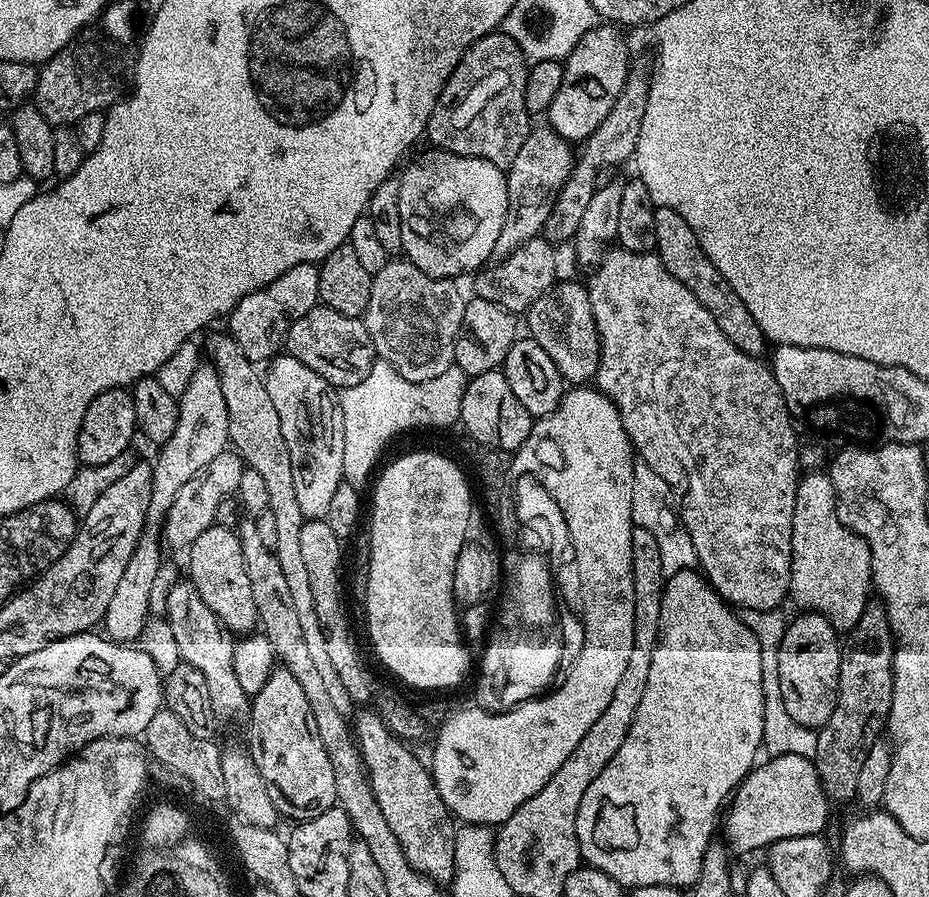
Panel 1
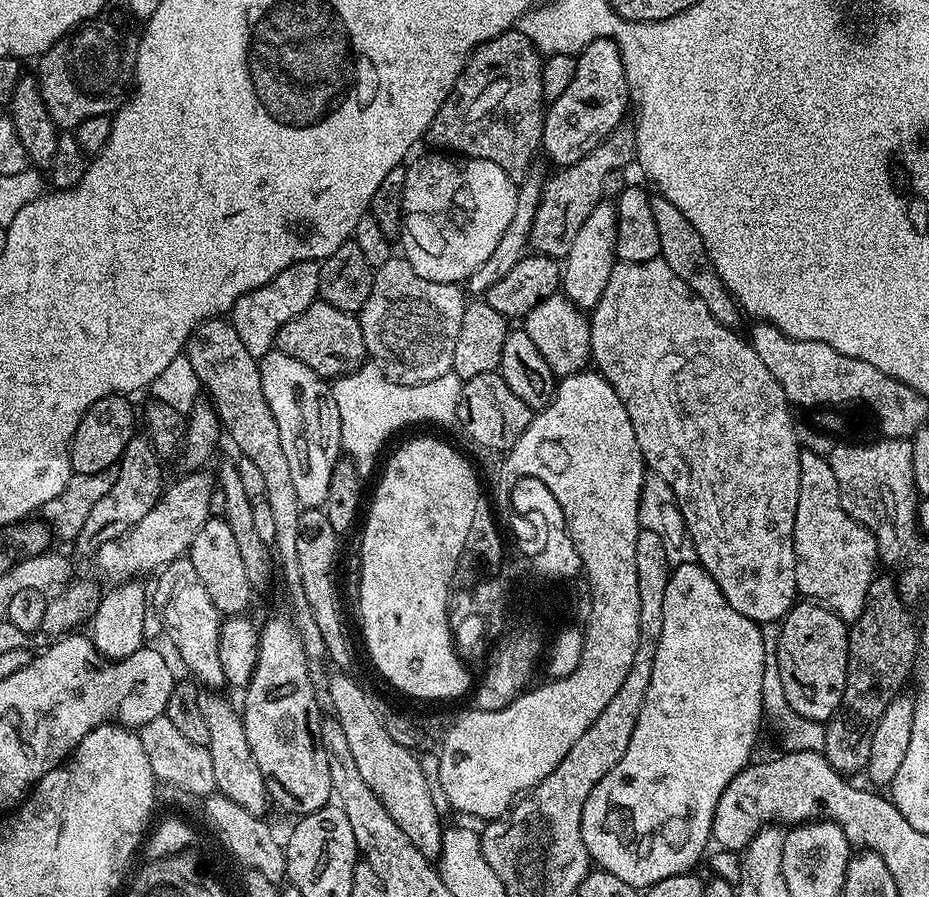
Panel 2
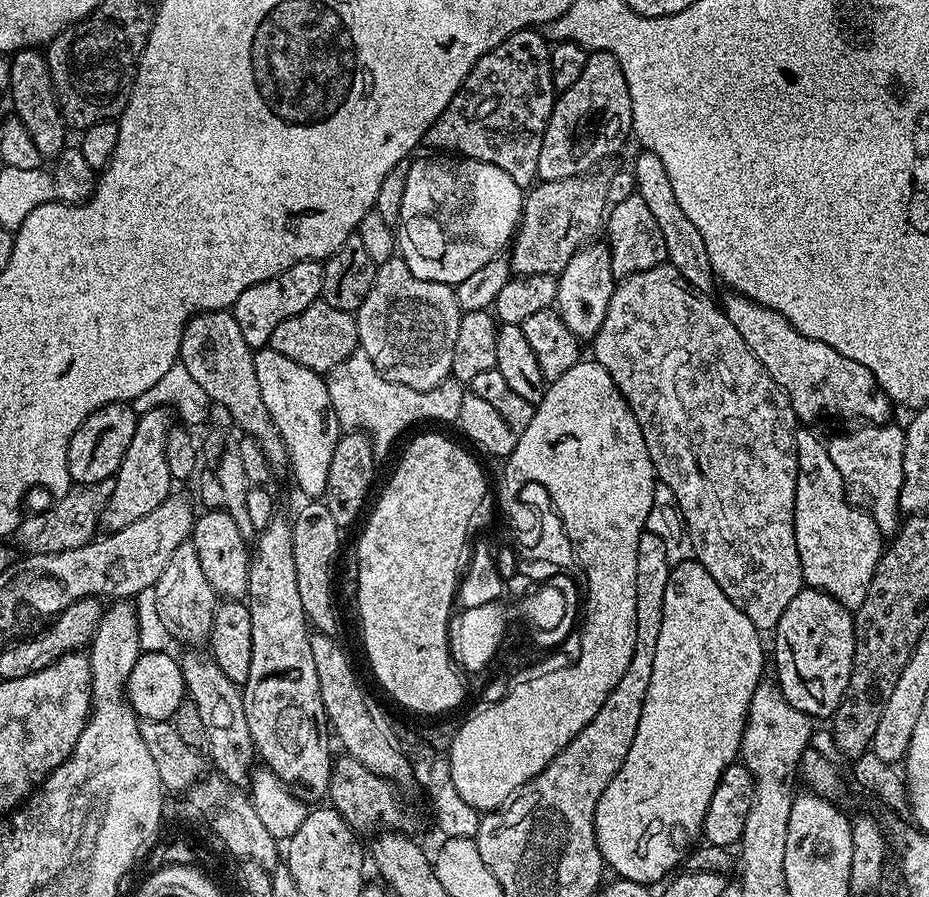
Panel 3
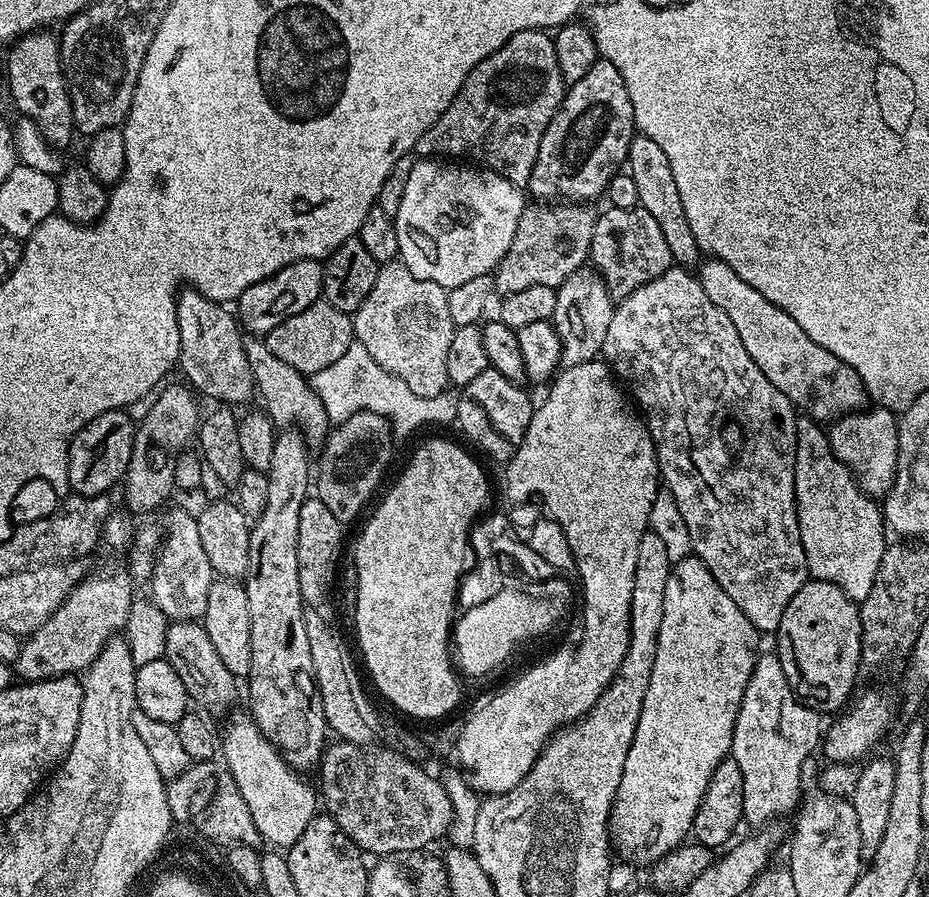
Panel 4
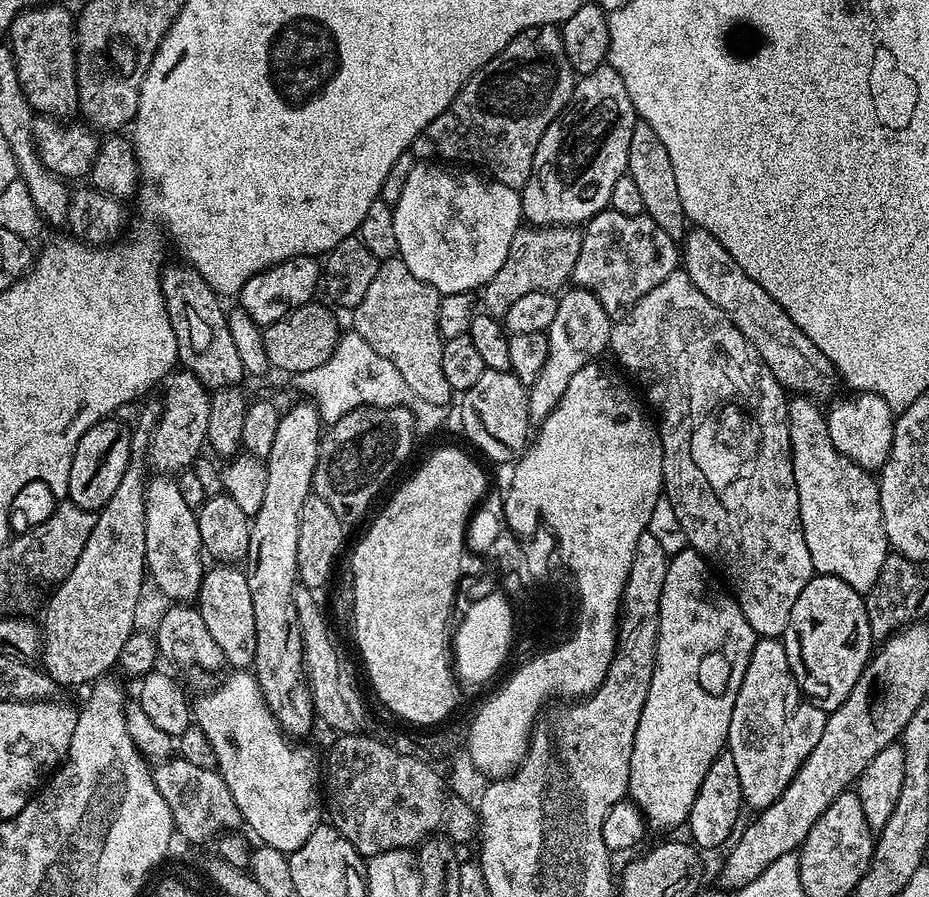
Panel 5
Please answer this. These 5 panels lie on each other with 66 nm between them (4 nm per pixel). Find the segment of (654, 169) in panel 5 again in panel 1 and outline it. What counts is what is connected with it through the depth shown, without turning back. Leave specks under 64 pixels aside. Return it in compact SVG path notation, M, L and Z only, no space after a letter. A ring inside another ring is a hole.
M657 208L654 214L654 238L654 252L660 257L662 266L666 266L666 270L670 270L670 274L674 274L674 278L678 278L678 282L682 282L682 286L686 286L686 290L690 290L690 294L694 294L694 298L698 298L698 302L702 302L702 306L710 310L714 322L718 322L722 329L722 334L726 334L726 338L730 338L730 342L734 342L738 350L757 358L763 357L766 333L762 325L754 314L750 314L746 302L742 302L742 298L734 294L734 286L730 286L730 282L726 282L726 278L718 274L714 262L706 258L706 250L702 250L694 230L690 230L690 225L686 223L686 218L682 218L678 210Z

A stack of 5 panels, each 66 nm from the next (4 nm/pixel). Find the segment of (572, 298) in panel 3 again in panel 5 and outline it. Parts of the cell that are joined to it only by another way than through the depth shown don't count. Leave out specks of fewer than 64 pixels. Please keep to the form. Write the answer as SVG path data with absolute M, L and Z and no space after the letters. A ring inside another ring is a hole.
M572 286L563 295L558 299L558 314L554 314L554 322L550 322L546 333L546 366L542 366L542 374L538 374L536 381L527 385L528 419L536 426L548 417L554 406L558 406L558 398L562 398L566 386L570 386L570 378L574 378L582 366L599 361L599 356L609 351L608 343L614 320L606 314L606 310L602 310L602 304L594 293Z

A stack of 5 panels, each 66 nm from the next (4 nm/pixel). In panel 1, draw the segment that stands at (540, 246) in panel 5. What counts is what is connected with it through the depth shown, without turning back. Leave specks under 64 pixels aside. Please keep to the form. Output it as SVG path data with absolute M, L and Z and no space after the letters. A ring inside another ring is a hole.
M629 71L626 82L622 86L622 94L614 100L614 107L610 114L606 114L606 122L594 130L587 140L583 141L584 153L575 157L570 178L562 186L554 206L550 210L550 218L546 218L546 226L543 235L553 242L559 240L571 241L578 230L578 222L582 222L582 214L586 211L586 205L590 198L594 198L601 179L600 171L603 168L612 168L615 164L624 164L633 159L638 146L638 134L642 131L642 114L646 114L646 102L648 101L649 73Z

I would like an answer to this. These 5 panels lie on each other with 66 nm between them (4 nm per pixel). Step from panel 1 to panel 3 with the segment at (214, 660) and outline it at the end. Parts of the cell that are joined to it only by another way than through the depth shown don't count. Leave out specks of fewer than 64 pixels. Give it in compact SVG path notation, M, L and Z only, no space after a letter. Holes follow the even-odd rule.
M191 542L178 546L178 550L170 554L170 562L166 562L162 578L158 578L154 595L160 624L174 639L188 644L184 646L200 646L207 641L212 633L218 597L210 582L206 582L206 573L198 562L198 550L194 550Z

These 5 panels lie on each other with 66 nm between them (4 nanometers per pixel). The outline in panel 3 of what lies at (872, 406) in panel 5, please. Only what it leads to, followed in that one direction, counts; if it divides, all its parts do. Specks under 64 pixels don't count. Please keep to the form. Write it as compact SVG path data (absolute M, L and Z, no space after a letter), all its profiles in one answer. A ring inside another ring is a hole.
M896 422L886 424L869 423L868 428L856 428L853 432L844 432L833 440L827 441L828 453L834 466L838 466L838 474L842 474L844 489L848 501L856 508L865 509L874 518L878 530L882 534L892 534L902 523L900 491L902 490L902 458L904 457L904 428Z

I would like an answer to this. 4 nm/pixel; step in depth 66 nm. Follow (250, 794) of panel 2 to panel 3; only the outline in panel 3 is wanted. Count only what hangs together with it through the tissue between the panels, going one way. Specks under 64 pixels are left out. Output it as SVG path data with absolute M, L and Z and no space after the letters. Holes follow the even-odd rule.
M188 650L185 656L179 657L182 678L190 703L198 706L198 718L206 725L206 734L210 734L210 746L207 755L219 775L224 776L232 784L244 786L249 783L254 771L256 747L250 738L250 726L246 726L246 710L244 709L244 693L241 685L230 682L222 670L212 661L211 655L204 650Z

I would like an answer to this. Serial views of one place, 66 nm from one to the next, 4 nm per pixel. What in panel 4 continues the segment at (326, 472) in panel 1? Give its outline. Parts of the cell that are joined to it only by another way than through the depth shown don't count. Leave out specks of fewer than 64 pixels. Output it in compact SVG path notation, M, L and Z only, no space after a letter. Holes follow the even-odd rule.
M248 338L244 341L246 358L250 362L250 370L254 374L254 382L259 399L264 399L263 411L277 426L291 426L304 433L309 441L324 442L328 439L330 421L318 394L303 372L294 370L294 366L286 366L279 358L274 358L265 346L263 339Z

